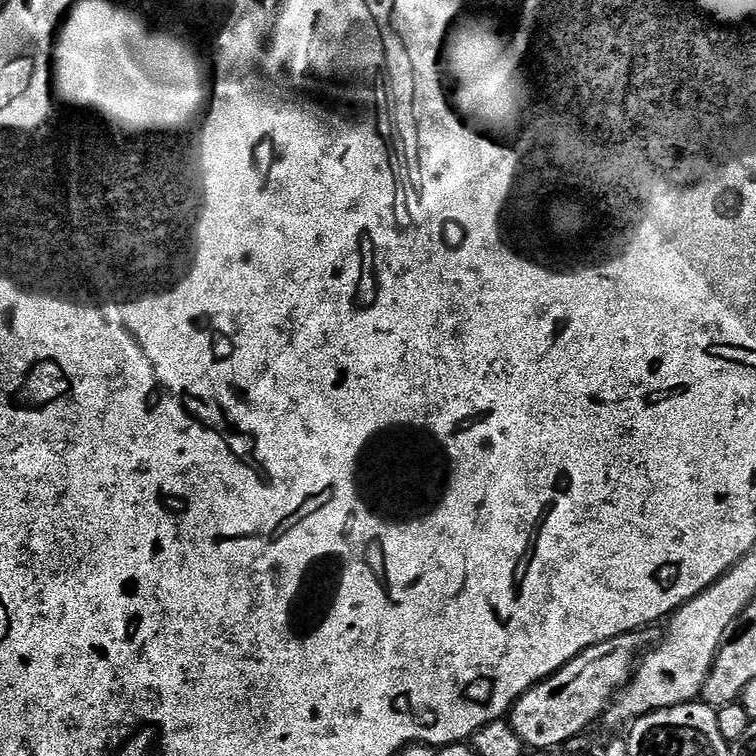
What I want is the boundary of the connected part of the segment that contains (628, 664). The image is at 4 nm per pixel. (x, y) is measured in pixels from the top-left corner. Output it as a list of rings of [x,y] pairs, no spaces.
[[[637,630],[610,638],[580,652],[566,666],[562,666],[554,675],[538,681],[533,688],[526,690],[510,709],[510,723],[518,738],[529,749],[556,748],[567,745],[570,738],[587,733],[595,720],[599,721],[611,699],[627,684],[632,677],[638,657],[653,643],[651,631]]]

